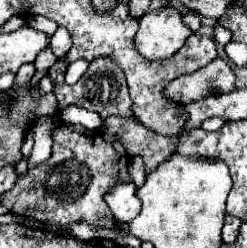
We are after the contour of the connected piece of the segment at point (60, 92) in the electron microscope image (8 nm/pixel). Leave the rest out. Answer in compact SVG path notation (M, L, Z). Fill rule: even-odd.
M95 57L87 71L83 73L83 77L75 83L75 85L67 85L63 81L63 75L67 71L67 61L59 59L55 65L51 65L49 69L49 77L53 81L53 93L57 97L59 107L65 105L79 105L83 109L95 111L99 113L103 119L109 115L117 115L117 117L127 117L127 119L137 119L135 113L131 111L131 99L129 99L129 91L127 91L127 83L125 83L125 73L123 69L111 59L111 57Z

